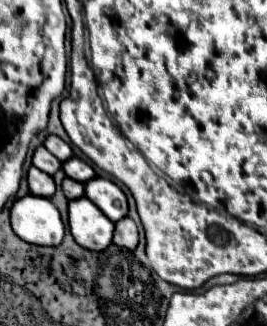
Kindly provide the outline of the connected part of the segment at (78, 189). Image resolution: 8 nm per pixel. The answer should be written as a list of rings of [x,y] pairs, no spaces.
[[[63,179],[63,193],[67,199],[79,199],[79,197],[83,197],[85,189],[83,189],[83,183],[79,183],[79,181]]]

